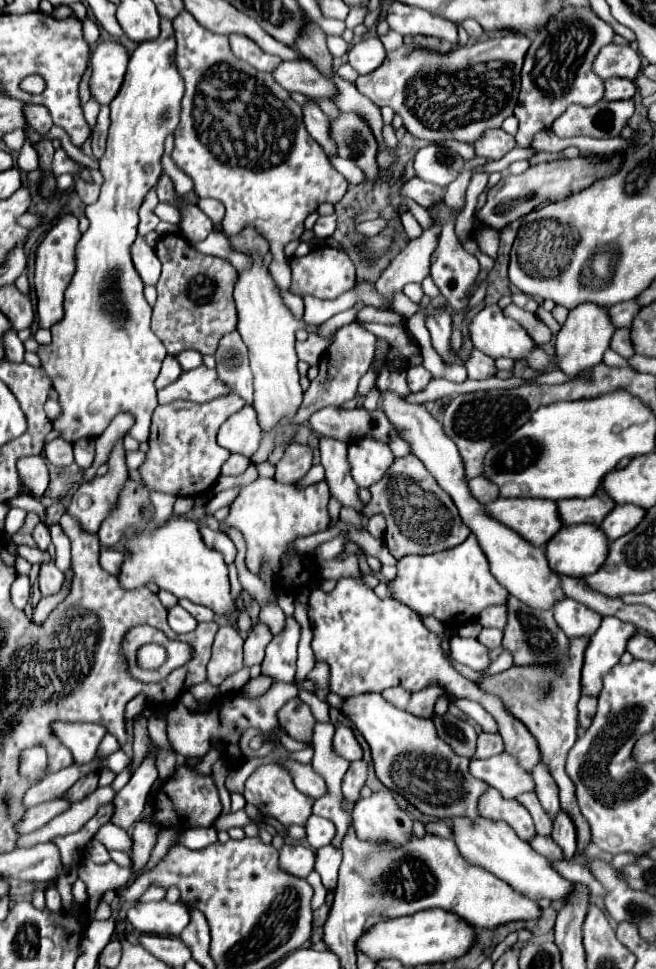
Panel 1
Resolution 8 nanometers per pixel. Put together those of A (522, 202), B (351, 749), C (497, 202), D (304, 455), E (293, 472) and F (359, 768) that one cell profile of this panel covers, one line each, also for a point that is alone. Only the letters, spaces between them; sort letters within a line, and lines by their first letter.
A C
B
D E
F

